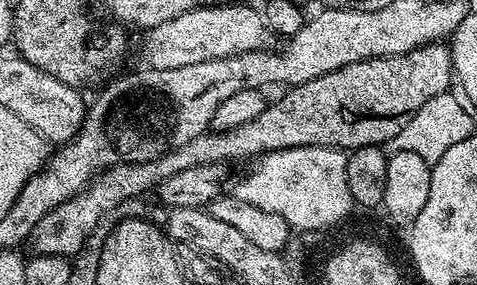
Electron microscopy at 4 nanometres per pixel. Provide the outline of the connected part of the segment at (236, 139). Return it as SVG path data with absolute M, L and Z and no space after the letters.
M435 42L433 44L425 44L422 48L413 48L411 52L405 52L399 56L381 56L380 58L371 58L370 60L361 60L356 62L352 66L344 66L340 70L335 72L329 72L323 76L317 76L312 78L308 82L303 84L293 85L292 90L286 90L286 93L279 98L278 101L273 101L272 106L267 107L266 111L262 113L261 117L256 120L251 120L249 124L242 125L241 128L233 128L230 132L215 132L213 130L207 130L199 134L196 138L192 138L192 142L186 142L184 146L180 146L172 152L165 152L160 158L156 158L152 162L140 162L139 164L114 164L113 167L106 169L101 173L100 178L95 179L93 183L89 185L85 190L78 193L78 195L72 197L70 200L64 201L60 206L56 206L48 214L44 214L44 218L40 218L40 222L36 222L36 230L32 230L30 239L28 241L29 247L34 247L33 251L37 255L43 256L44 254L56 254L57 256L65 256L67 258L74 258L74 255L81 250L86 244L86 239L94 232L94 227L97 226L101 220L102 215L105 214L109 208L114 208L117 204L122 204L125 200L130 199L132 196L138 196L141 192L157 189L158 185L163 184L168 178L172 178L176 174L180 174L184 170L192 170L192 166L200 166L201 164L214 164L217 162L231 162L230 160L242 160L245 156L254 156L258 158L267 152L276 152L279 148L337 148L339 150L353 150L356 148L363 148L364 146L372 146L373 144L379 146L389 145L392 138L396 138L396 134L400 134L400 130L404 130L404 126L408 126L408 122L416 113L418 113L425 104L437 101L439 97L443 95L442 91L446 87L451 87L452 81L455 79L454 74L454 62L450 57L449 47L445 43Z

